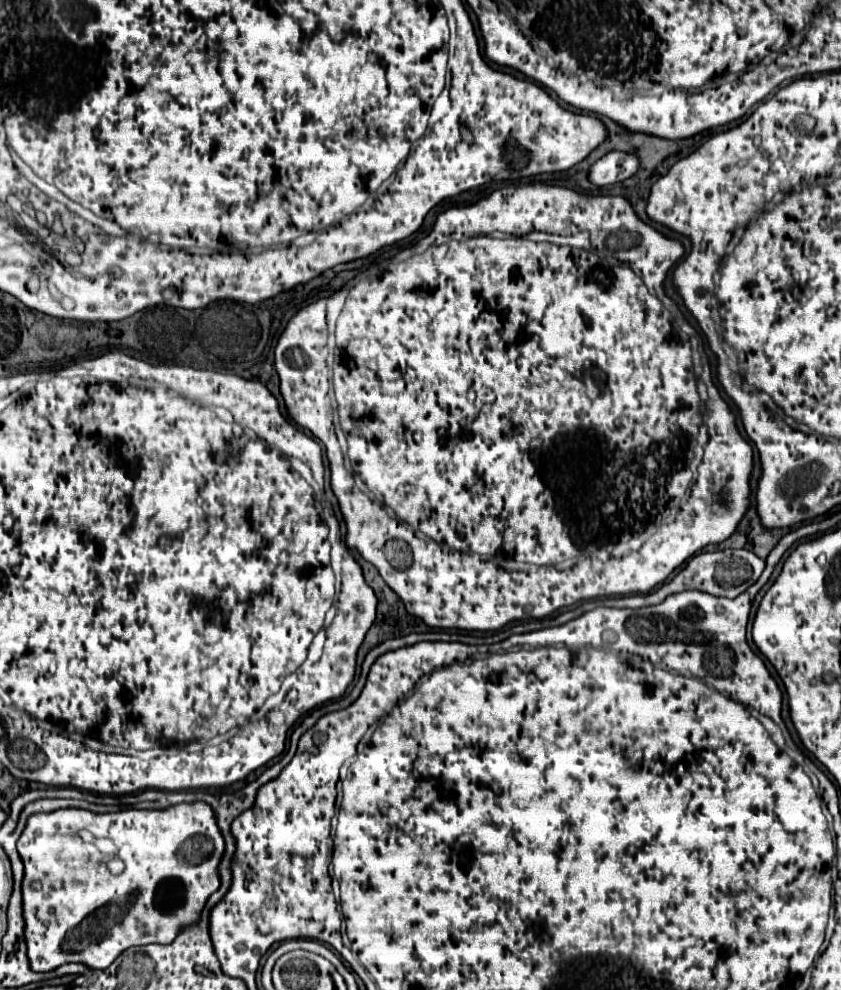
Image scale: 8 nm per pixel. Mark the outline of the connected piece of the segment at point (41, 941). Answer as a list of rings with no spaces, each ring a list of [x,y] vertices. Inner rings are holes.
[[[202,800],[162,810],[94,814],[90,810],[66,808],[32,814],[16,844],[24,862],[22,918],[26,920],[24,936],[30,968],[34,972],[52,972],[68,962],[80,962],[90,970],[104,970],[130,946],[172,944],[182,926],[200,920],[206,900],[220,888],[218,864],[224,856],[224,846],[224,836],[214,820],[214,810]],[[86,832],[96,840],[110,838],[116,850],[108,852],[108,858],[100,858],[102,862],[96,858],[90,862],[74,860],[70,850],[62,848],[64,838],[80,838]],[[114,856],[124,862],[120,874],[108,870],[108,860]]]

